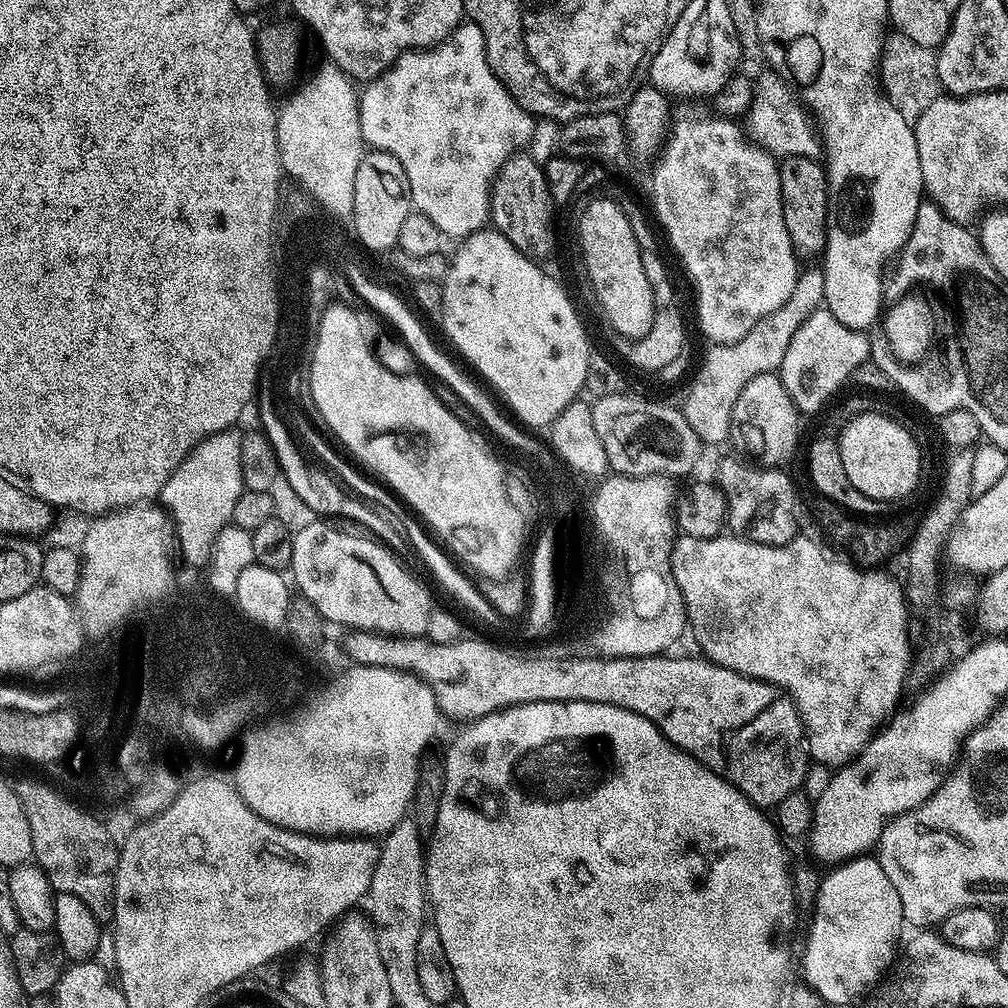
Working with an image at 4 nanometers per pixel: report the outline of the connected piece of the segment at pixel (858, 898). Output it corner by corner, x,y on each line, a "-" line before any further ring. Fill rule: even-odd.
865,854
857,856
855,860
845,860
829,872
832,873
821,879
820,889
815,892
815,903
810,913
812,925
808,928
808,941
804,944
802,980
819,995
823,1003
846,1006
864,994
866,996
873,985
891,969
898,956
900,931
905,931
906,925
902,902
898,902
898,890
894,890
890,878
886,878
886,870
882,870
875,855

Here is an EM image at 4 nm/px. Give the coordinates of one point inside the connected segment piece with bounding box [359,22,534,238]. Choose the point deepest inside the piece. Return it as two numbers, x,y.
442,112

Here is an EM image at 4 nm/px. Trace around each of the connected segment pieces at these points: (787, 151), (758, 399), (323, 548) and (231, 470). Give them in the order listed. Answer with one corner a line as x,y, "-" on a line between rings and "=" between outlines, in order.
764,70
759,77
755,77
752,86
752,101
748,106
746,113
746,136
757,147
771,153
777,158
786,156
811,156
815,157
818,152
818,136
814,131
813,121
803,104
800,103
795,91
784,81
781,76
774,71
=
776,372
758,374
746,382
746,390
738,394
738,402
734,402
734,410
730,418
730,444
740,452
745,452
749,461
765,468
783,465
788,451
800,440
801,413
796,411
796,403
790,398
786,386
780,381
=
320,522
324,524
308,524
300,533
293,535
291,537
290,543
292,546
292,567
290,569
291,579
294,581
296,579
296,584
300,587
299,595
303,599
308,600
314,605
316,609
319,610
321,616
324,617
325,621
329,625
332,624
345,624
343,627
348,630
355,630
361,628
367,632
384,632
388,636
422,636
425,635
426,622
429,618
432,610
434,609
434,603
430,597
428,597
428,592
399,564
397,557
393,555
391,551
384,546
384,544
377,542
375,539
369,538
367,535
361,534
362,536
351,536
348,532
339,532
336,528
331,528
331,523
=
230,427
224,432
216,432
213,436
207,436
201,440
186,459
170,474
170,478
164,483
159,499
169,516
172,517
176,529
176,543
178,545
178,556
185,560
192,568
203,569
212,561
214,542
218,534
222,534
224,528
232,524
234,502
246,490
242,478
242,446
240,445
241,433
235,427

